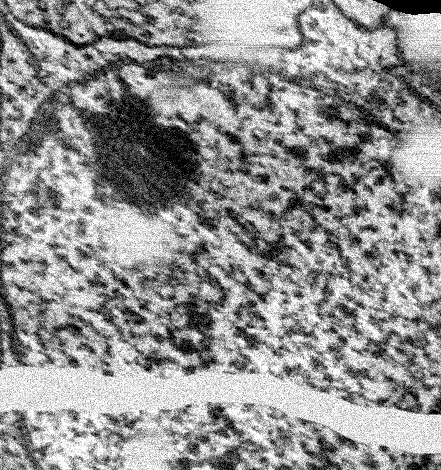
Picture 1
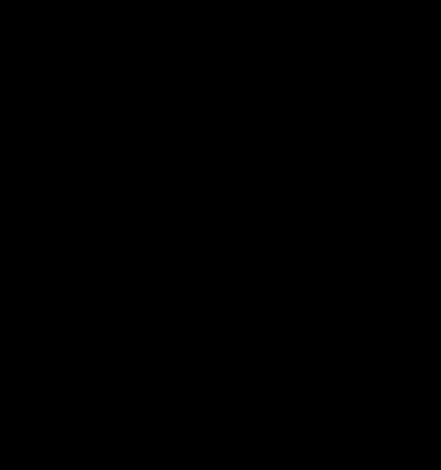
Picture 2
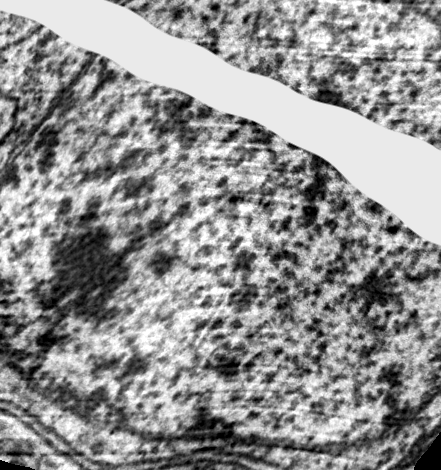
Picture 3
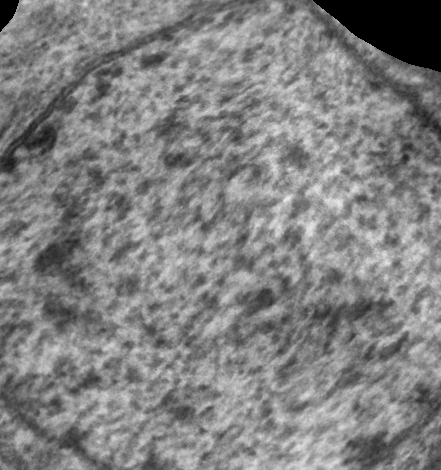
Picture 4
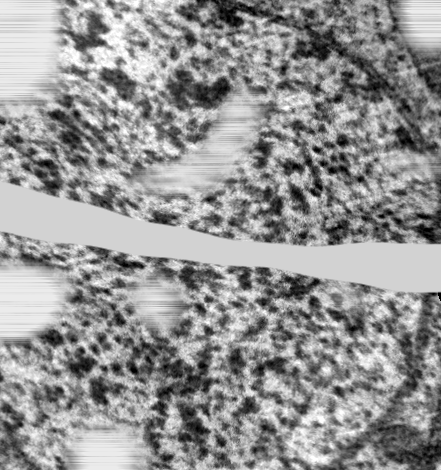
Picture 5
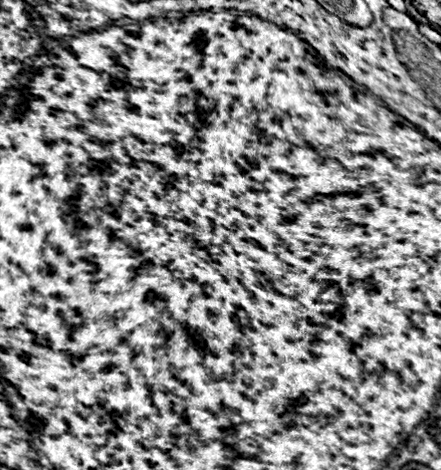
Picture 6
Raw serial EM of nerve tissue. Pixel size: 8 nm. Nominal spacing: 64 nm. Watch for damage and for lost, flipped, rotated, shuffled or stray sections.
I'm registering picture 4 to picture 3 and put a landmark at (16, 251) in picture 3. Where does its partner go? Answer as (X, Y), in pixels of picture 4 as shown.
(2, 231)

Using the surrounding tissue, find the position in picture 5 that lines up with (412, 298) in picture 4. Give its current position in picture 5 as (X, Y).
(210, 446)

